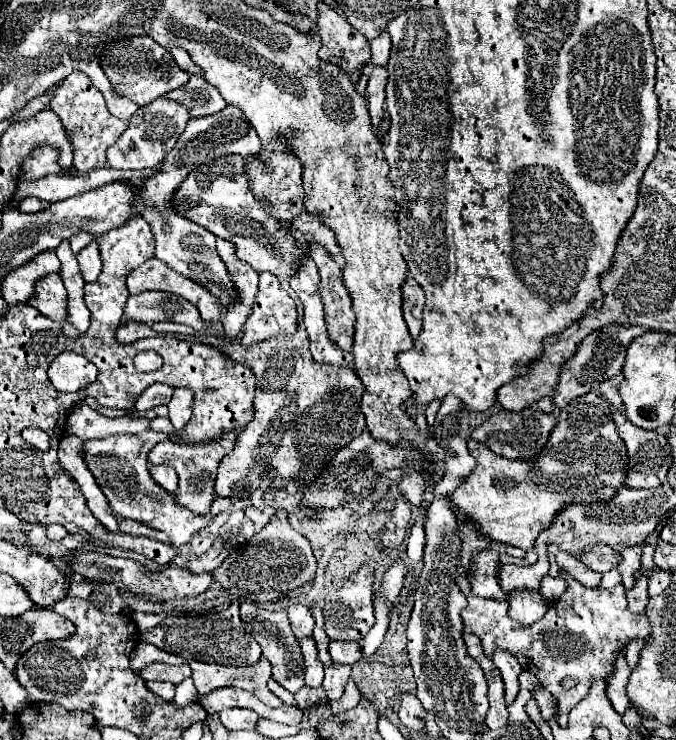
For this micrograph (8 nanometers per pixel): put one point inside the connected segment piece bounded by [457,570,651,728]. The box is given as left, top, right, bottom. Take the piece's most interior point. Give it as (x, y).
(580, 636)

